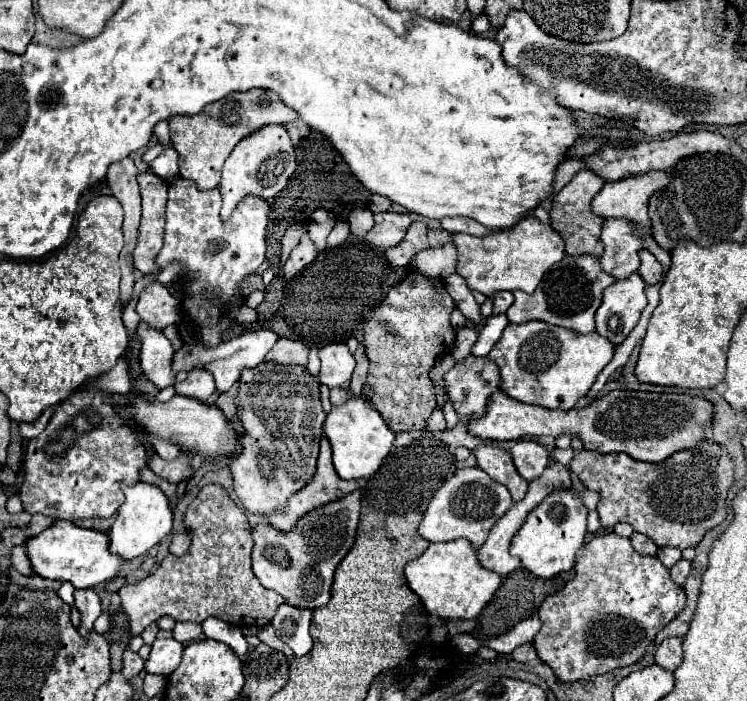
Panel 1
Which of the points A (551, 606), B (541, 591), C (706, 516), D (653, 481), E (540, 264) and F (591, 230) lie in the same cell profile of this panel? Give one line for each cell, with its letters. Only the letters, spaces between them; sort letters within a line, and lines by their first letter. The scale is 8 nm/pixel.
A
B
C D
E
F

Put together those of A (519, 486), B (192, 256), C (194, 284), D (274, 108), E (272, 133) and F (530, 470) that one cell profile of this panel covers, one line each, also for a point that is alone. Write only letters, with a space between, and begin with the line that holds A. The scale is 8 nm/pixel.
A
B C
D
E
F

